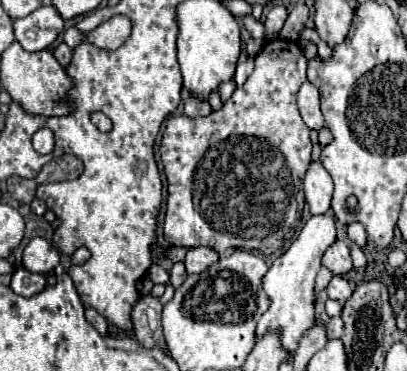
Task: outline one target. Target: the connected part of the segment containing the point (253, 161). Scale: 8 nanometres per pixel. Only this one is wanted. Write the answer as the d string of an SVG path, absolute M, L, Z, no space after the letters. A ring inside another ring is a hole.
M272 39L266 41L262 51L256 55L254 59L254 71L252 75L246 79L246 83L242 87L236 87L234 95L222 105L222 109L212 111L206 117L186 117L186 115L176 115L176 117L168 117L166 119L166 129L162 133L162 143L160 143L160 163L164 167L164 175L168 181L168 199L166 199L166 217L164 217L164 237L170 245L178 245L178 247L210 247L216 253L224 253L228 249L234 247L244 247L244 249L256 249L264 255L274 253L276 249L280 249L294 233L294 229L300 223L300 207L304 205L304 193L302 193L302 179L310 167L310 155L312 155L312 143L308 139L310 131L304 125L304 121L300 119L298 107L296 107L296 95L302 87L302 83L306 81L306 57L304 57L304 49L294 43L294 41L284 41L284 39Z

